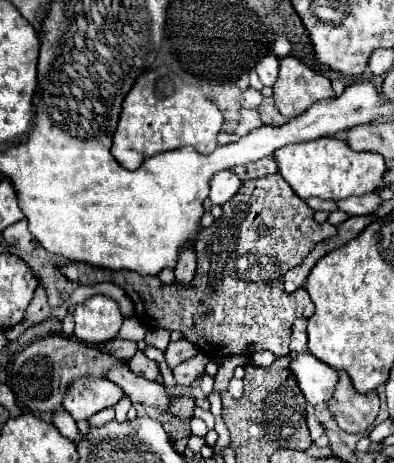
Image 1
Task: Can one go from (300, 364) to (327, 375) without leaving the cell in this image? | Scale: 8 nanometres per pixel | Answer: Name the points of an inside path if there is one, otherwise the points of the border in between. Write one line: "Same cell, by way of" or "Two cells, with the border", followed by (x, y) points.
Same cell, by way of (313, 370)

